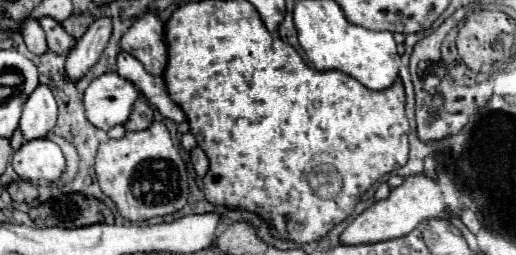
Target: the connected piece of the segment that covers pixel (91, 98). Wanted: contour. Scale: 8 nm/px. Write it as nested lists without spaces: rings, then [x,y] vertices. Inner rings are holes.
[[[115,72],[103,74],[95,78],[83,94],[85,116],[95,128],[101,130],[125,124],[137,96],[139,92],[129,80]]]

